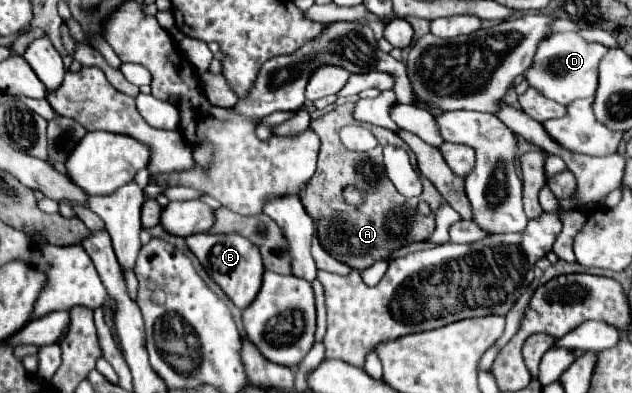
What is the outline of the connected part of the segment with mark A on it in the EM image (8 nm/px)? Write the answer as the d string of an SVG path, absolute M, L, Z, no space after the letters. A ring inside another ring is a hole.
M343 104L343 106L337 106L335 110L331 110L329 114L317 118L317 120L311 120L311 128L317 132L317 136L321 138L321 150L319 150L319 162L317 162L317 174L313 174L313 178L309 180L309 184L305 184L305 188L301 188L299 192L299 198L301 198L301 204L305 206L305 212L309 214L309 218L317 224L317 236L319 236L319 242L321 246L335 258L339 260L341 264L349 264L351 268L357 268L357 270L365 270L369 266L373 266L375 262L379 260L389 260L391 252L395 252L399 246L407 246L407 244L413 244L413 242L423 242L431 236L433 228L435 228L435 212L431 212L429 216L423 216L419 214L415 208L417 208L417 202L427 202L433 210L437 208L439 200L441 200L441 194L435 190L435 186L427 180L427 178L421 178L423 182L423 192L421 196L417 198L405 198L401 196L393 182L387 178L385 170L383 170L383 148L387 144L393 144L393 146L399 146L399 148L405 148L405 152L409 154L411 150L407 148L407 144L391 130L387 128L379 128L379 126L371 126L371 124L361 124L361 122L355 122L353 116L351 116L351 110L353 110L353 104ZM349 124L361 124L365 128L369 128L373 132L373 136L377 138L377 148L369 150L369 152L349 152L341 140L339 140L339 130L343 126L349 126ZM347 184L357 184L365 190L367 194L367 200L361 208L353 208L349 204L345 204L341 192Z

